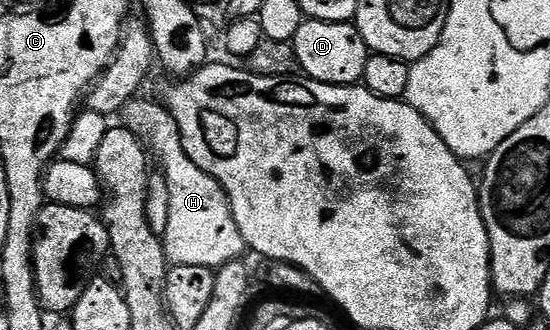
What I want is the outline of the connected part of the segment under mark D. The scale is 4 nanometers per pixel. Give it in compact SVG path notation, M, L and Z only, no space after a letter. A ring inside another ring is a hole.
M316 18L305 20L301 28L297 28L293 45L306 77L334 86L362 83L369 51L361 32L351 22L322 22Z

